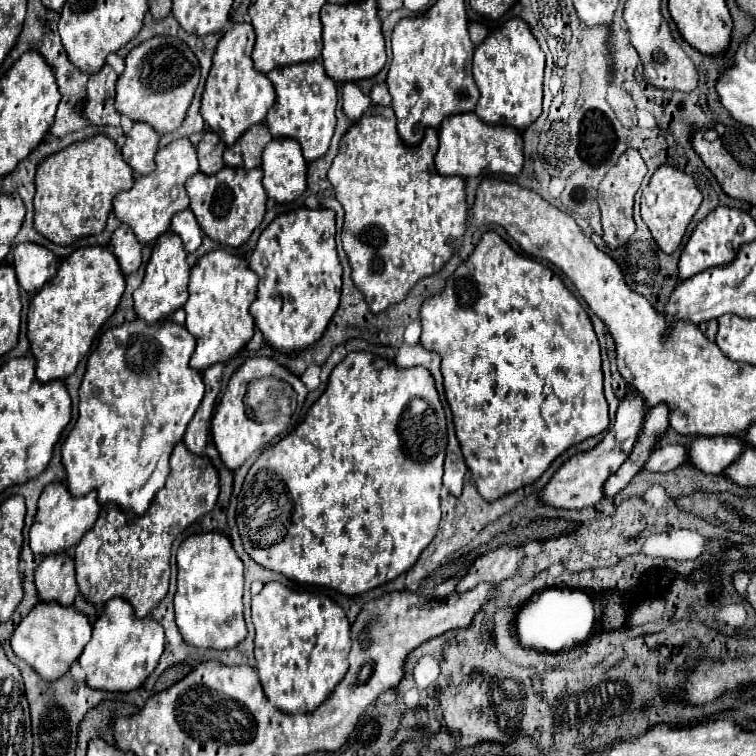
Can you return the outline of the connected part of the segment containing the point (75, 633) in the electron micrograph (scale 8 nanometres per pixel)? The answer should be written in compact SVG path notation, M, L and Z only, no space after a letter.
M39 602L15 628L11 636L11 648L15 656L25 660L41 678L57 680L81 656L89 640L91 624L79 610L75 610L73 606L65 608L55 602Z

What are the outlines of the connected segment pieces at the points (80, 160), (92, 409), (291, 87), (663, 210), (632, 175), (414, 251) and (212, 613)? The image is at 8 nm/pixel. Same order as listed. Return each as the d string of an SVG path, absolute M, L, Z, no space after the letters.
M103 134L85 138L45 158L35 176L35 230L55 244L71 244L77 238L99 234L119 192L131 190L133 170L123 160L115 142Z
M171 318L151 326L143 320L133 320L101 334L97 348L87 360L87 370L79 388L79 418L61 446L67 488L71 494L85 496L95 490L99 502L119 504L137 516L147 512L151 500L169 476L171 450L181 442L185 428L205 394L201 372L189 366L193 350L195 338L185 326L175 324Z
M317 60L275 68L267 76L275 86L275 104L269 108L265 118L267 128L273 132L273 138L287 136L299 140L307 162L321 158L329 148L335 130L335 106L337 106L335 82L327 78L323 64Z
M673 164L659 166L657 172L651 176L651 182L643 190L643 196L641 196L641 216L643 216L643 222L649 226L655 242L661 246L663 252L671 254L673 250L677 250L677 246L681 244L681 240L685 236L685 230L687 230L691 218L699 210L701 198L703 196L699 192L695 180L685 170L679 170Z
M633 148L625 150L619 158L619 162L605 174L605 178L599 184L599 206L601 206L601 222L603 222L603 240L609 248L619 248L627 244L627 240L635 232L635 222L633 222L633 198L635 192L639 190L643 178L647 174L647 166L641 158L641 154Z
M369 106L363 114L363 118L359 122L355 122L347 134L341 138L339 142L339 154L335 156L331 168L329 168L329 182L333 184L335 188L335 198L341 202L343 210L345 210L345 222L343 222L343 232L341 232L341 240L343 240L343 248L349 256L349 264L351 264L351 276L353 276L353 282L355 286L363 292L365 300L367 300L367 306L371 308L371 312L383 312L387 306L395 304L395 302L401 302L409 290L421 280L421 278L427 278L431 274L437 274L445 262L453 256L453 248L455 244L463 238L465 230L467 230L467 192L465 192L465 180L459 178L459 176L441 176L437 170L435 170L435 164L433 164L433 158L435 158L435 152L439 148L439 140L437 140L437 130L433 128L427 128L425 130L425 138L421 142L421 146L415 146L415 148L409 148L407 144L403 144L403 140L399 138L397 134L397 118L395 118L395 112L391 106Z
M219 532L189 536L177 550L177 568L175 620L183 640L197 648L235 648L247 636L247 626L241 602L243 562L231 548L231 540Z

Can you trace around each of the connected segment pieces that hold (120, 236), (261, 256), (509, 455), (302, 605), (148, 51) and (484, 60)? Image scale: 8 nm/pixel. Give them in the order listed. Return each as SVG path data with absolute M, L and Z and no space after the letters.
M121 224L113 234L111 234L111 242L109 242L111 252L117 256L121 270L125 274L135 272L141 266L141 244L135 238L135 234L131 232L131 228L127 224Z
M299 208L295 212L277 216L261 232L249 260L249 268L257 272L261 280L257 300L251 304L251 316L255 318L255 324L263 332L267 344L283 354L301 352L307 346L315 344L323 336L329 320L333 318L341 296L341 264L335 250L335 212L325 208Z
M489 230L481 236L475 252L449 276L443 292L427 298L420 309L420 320L423 324L423 334L420 342L423 348L433 350L441 356L441 372L445 378L445 396L449 402L449 408L453 412L455 432L467 462L467 468L471 470L471 478L479 490L479 494L485 500L497 500L505 496L507 492L513 492L525 484L533 484L541 478L541 474L551 466L551 462L563 454L569 446L579 444L591 436L601 434L609 426L607 416L607 400L603 396L603 372L601 372L601 356L599 356L599 342L593 332L593 324L583 310L583 306L577 302L577 298L567 290L563 280L541 262L521 256L515 252L497 232Z
M267 582L263 590L253 596L251 616L255 624L255 660L257 660L257 672L263 684L263 690L269 698L269 702L283 710L283 712L313 712L323 704L335 686L343 680L343 676L349 670L347 654L351 650L351 638L349 638L349 620L345 616L345 610L335 604L325 594L311 594L311 592L295 592L287 588L281 582Z
M155 36L135 46L125 58L125 70L117 80L115 110L133 122L147 122L159 134L177 130L193 100L199 82L199 62L185 42L173 36Z
M521 18L505 22L475 48L473 78L481 92L475 114L487 124L507 124L517 130L525 130L541 114L543 70L545 54L529 26Z

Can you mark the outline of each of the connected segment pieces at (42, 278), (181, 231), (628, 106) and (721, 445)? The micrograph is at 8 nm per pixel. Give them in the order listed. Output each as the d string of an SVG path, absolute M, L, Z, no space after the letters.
M19 244L13 254L17 282L29 294L35 294L47 280L55 276L59 268L59 258L39 244Z
M183 210L183 212L175 214L173 222L171 222L171 230L183 240L183 248L187 252L195 252L201 246L203 234L201 234L201 228L191 210Z
M611 84L607 90L607 102L611 104L613 112L617 114L619 122L627 128L637 124L637 108L631 98L631 94L625 88L619 88L617 84Z
M709 436L695 438L687 446L687 458L695 468L707 474L721 474L745 450L743 440L737 436Z

